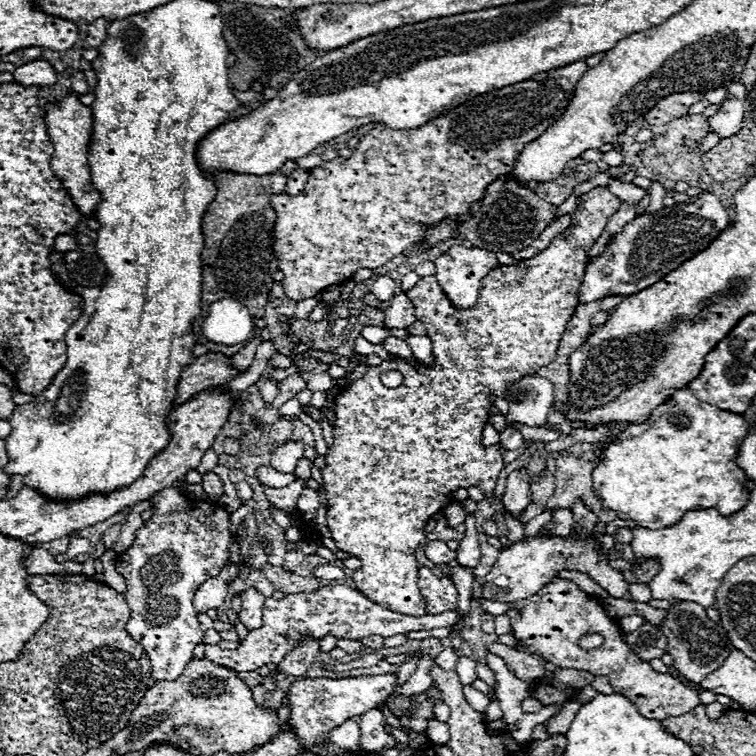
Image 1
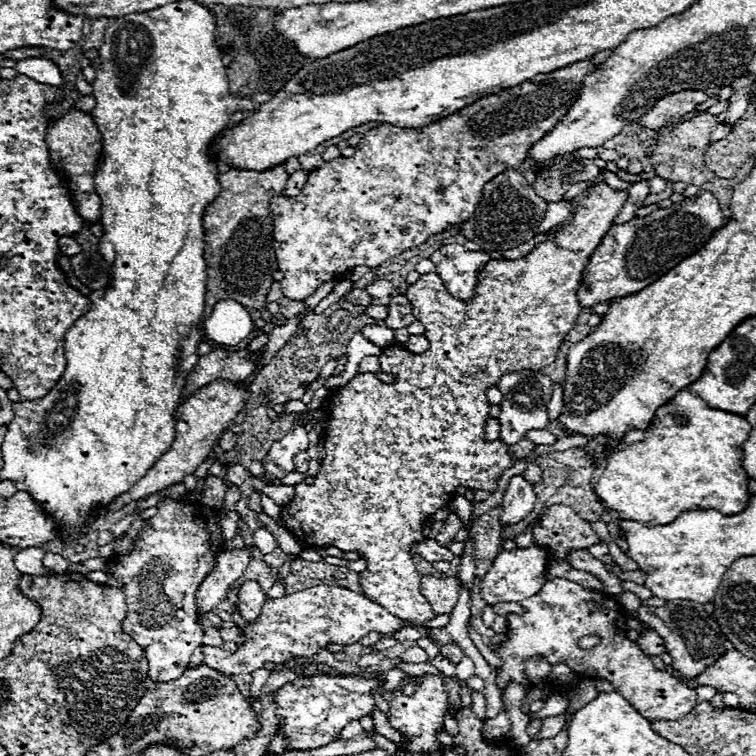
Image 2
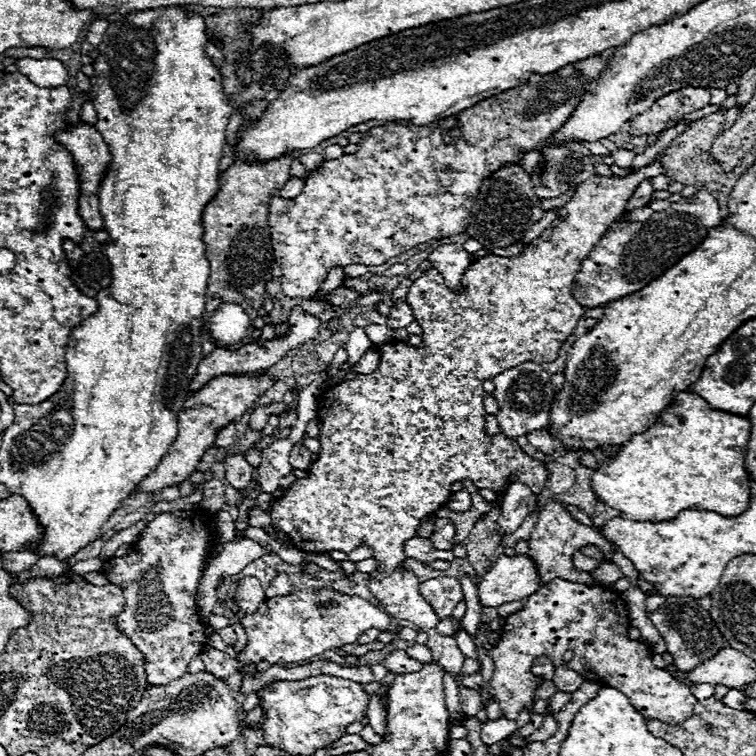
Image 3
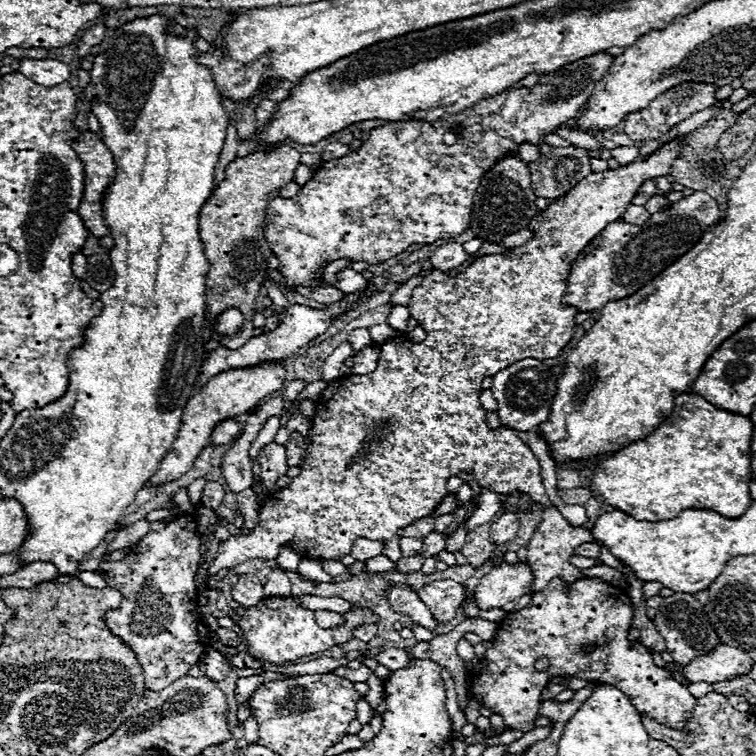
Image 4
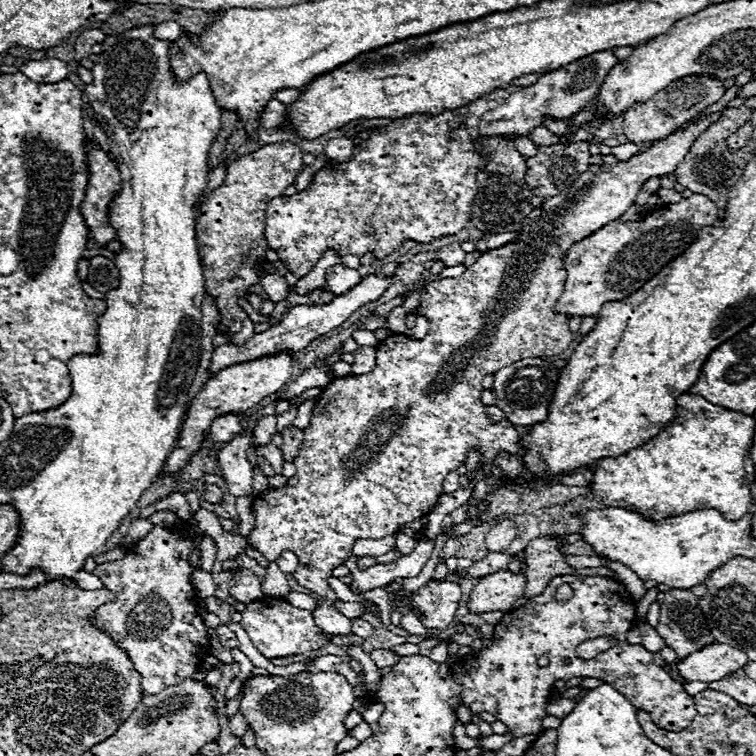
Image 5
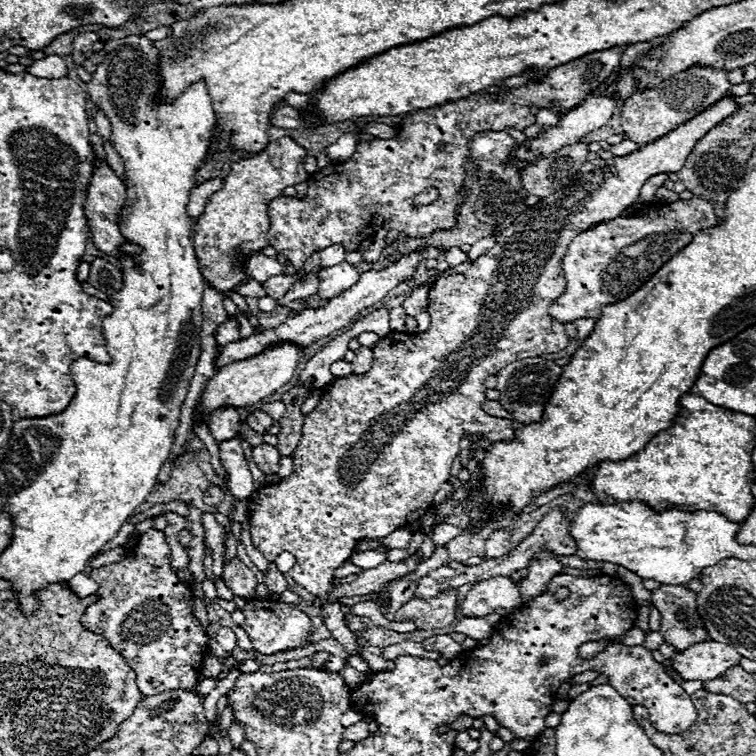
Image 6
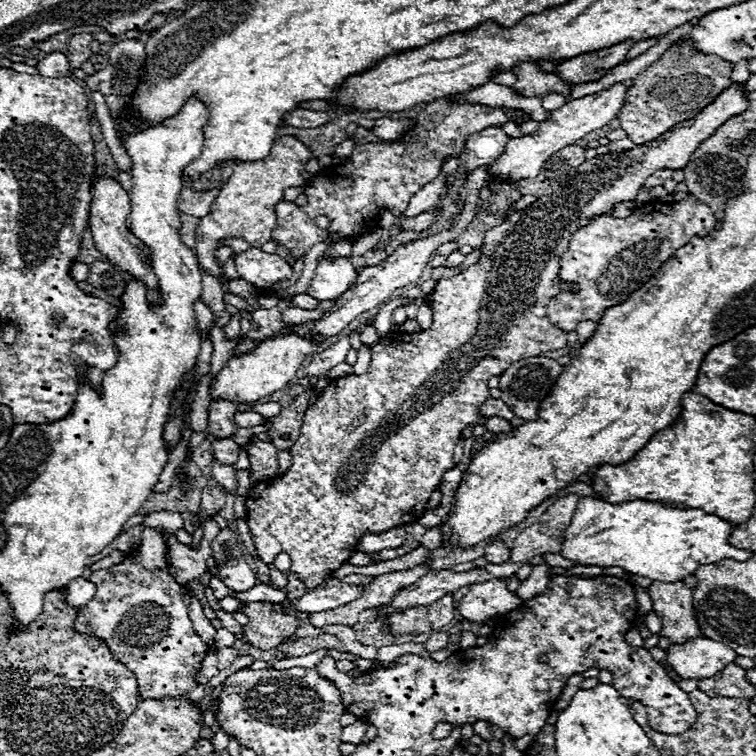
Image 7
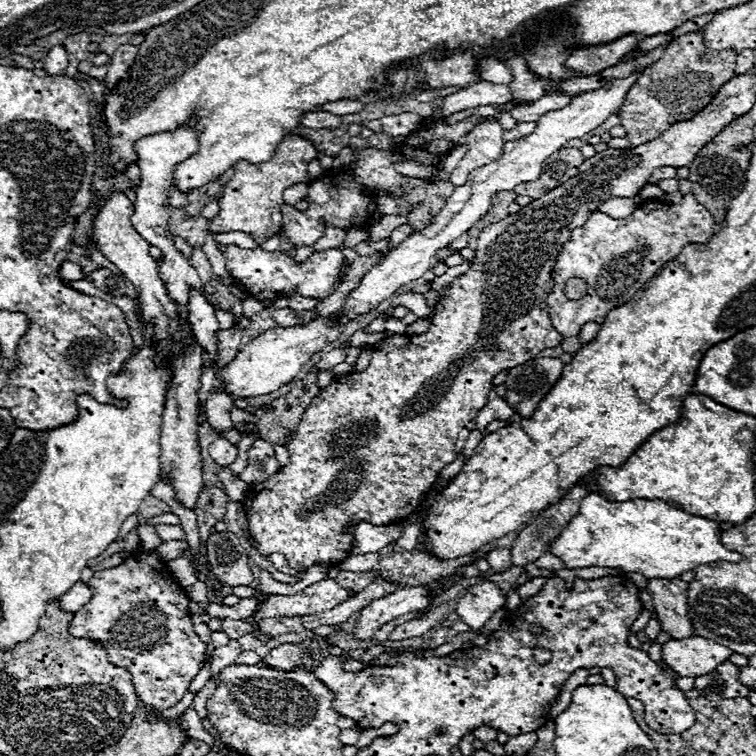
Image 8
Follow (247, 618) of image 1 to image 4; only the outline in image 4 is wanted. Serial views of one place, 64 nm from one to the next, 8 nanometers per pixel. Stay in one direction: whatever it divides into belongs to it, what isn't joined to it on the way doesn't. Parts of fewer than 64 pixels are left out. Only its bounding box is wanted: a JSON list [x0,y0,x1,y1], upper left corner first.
[232,574,264,608]

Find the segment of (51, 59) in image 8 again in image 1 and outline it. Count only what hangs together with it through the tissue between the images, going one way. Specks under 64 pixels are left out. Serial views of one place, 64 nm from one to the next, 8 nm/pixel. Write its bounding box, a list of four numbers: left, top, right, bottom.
[14,60,56,86]

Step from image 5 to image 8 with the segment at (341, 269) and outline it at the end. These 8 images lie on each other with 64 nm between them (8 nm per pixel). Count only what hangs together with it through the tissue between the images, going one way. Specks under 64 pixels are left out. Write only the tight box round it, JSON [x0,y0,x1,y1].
[220,246,344,300]

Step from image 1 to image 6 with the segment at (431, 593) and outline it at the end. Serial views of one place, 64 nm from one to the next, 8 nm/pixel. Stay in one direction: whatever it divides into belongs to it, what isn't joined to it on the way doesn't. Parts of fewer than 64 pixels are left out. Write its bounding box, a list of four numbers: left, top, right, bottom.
[396,588,458,630]

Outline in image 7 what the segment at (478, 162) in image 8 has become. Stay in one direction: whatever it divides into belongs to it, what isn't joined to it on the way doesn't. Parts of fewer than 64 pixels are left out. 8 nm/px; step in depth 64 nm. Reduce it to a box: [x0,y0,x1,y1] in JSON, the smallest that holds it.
[464,128,510,172]

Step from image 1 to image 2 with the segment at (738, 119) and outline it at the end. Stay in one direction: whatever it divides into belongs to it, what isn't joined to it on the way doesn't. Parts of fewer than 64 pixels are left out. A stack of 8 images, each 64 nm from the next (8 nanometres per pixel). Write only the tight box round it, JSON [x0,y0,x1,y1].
[716,78,750,128]

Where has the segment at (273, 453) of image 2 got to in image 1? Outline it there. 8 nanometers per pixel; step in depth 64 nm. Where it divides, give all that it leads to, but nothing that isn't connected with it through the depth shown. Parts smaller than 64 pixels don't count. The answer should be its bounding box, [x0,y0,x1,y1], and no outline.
[270,442,304,474]

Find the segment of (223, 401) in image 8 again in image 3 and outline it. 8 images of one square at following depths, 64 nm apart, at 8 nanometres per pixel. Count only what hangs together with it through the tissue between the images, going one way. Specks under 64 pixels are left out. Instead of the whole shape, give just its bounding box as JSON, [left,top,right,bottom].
[214,424,236,448]

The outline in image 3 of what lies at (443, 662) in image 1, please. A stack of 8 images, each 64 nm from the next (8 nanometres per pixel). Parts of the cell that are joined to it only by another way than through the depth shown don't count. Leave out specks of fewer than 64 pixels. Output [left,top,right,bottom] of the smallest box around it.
[406,644,483,716]

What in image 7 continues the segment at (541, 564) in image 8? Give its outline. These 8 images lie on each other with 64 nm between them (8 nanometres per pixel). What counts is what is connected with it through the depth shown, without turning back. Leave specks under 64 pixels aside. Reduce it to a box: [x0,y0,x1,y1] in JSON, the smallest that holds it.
[542,554,576,569]

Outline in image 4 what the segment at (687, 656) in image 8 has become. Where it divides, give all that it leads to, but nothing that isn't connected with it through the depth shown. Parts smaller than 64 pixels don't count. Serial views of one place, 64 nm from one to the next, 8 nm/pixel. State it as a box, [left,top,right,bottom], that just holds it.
[682,644,754,684]

